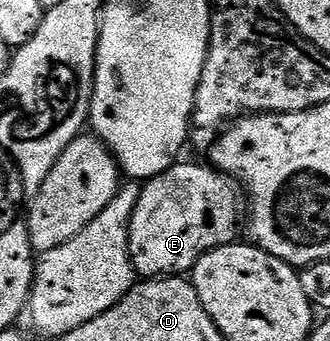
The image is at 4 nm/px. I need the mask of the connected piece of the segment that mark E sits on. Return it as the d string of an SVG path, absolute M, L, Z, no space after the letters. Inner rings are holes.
M173 163L163 174L141 184L139 202L135 202L135 214L131 214L129 227L129 257L138 277L164 278L192 273L203 253L238 239L237 215L241 212L241 196L243 200L241 185L204 163L181 163Z

